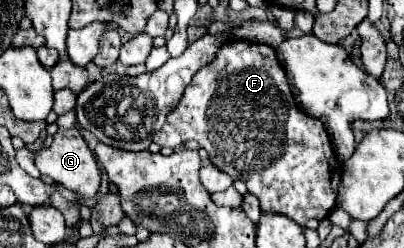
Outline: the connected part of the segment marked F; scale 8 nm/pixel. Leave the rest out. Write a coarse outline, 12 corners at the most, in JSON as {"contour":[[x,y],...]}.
{"contour":[[229,40],[153,142],[199,142],[263,214],[335,208],[341,162],[267,44]]}

